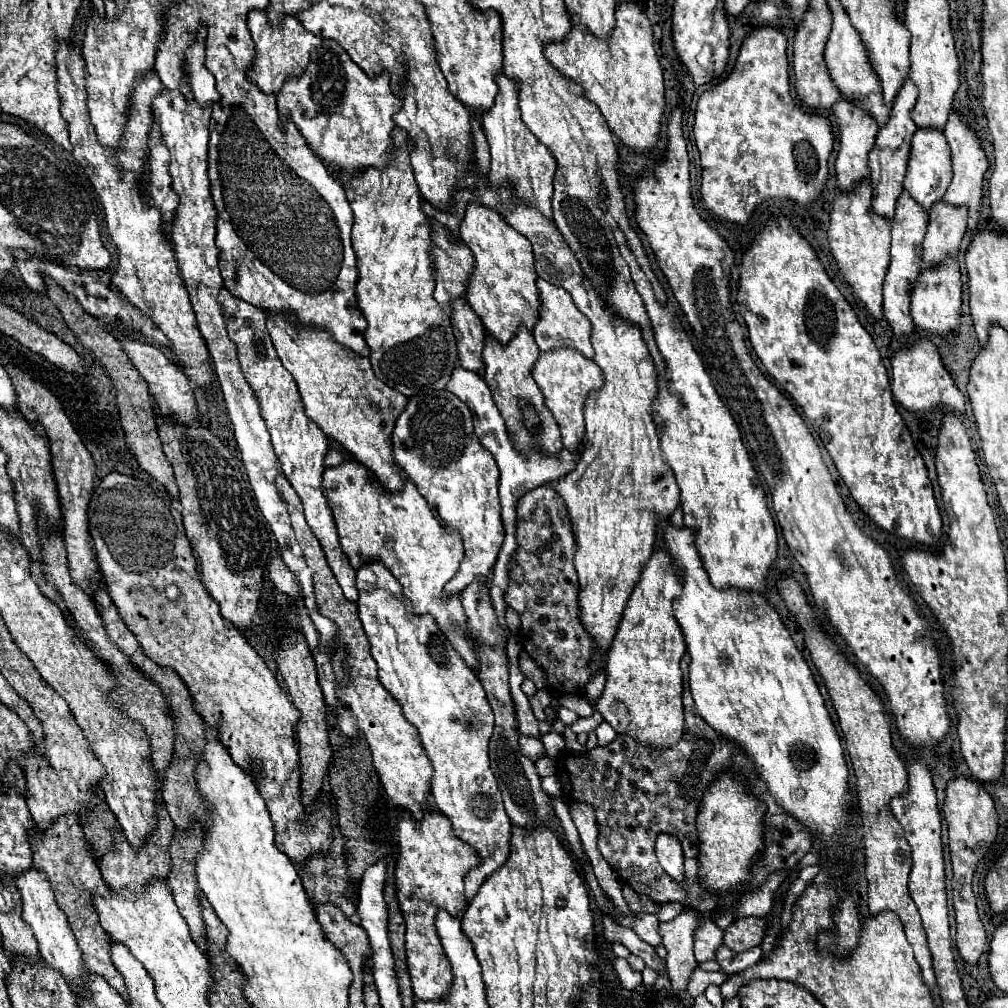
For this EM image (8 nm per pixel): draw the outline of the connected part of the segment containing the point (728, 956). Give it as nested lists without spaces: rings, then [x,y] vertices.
[[[719,945],[715,959],[721,965],[721,971],[725,971],[727,975],[733,975],[739,971],[745,971],[747,967],[753,967],[759,961],[759,953],[761,953],[761,947],[737,953],[737,951],[727,949],[725,945]]]

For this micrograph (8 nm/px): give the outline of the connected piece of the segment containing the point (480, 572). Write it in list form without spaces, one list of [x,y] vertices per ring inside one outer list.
[[[447,389],[411,397],[395,423],[393,447],[397,465],[421,491],[435,517],[457,529],[463,539],[465,557],[457,575],[447,583],[445,593],[457,595],[475,577],[489,577],[505,537],[497,495],[499,469],[491,453],[475,437],[469,407]]]

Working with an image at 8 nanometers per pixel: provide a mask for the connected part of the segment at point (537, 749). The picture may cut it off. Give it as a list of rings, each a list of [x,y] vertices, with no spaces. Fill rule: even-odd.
[[[521,735],[519,737],[519,745],[521,745],[521,751],[531,759],[531,761],[537,761],[545,755],[545,747],[541,743],[539,737],[527,737],[527,735]]]

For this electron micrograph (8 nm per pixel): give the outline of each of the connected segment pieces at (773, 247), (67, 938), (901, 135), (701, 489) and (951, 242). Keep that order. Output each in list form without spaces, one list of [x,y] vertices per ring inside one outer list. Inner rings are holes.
[[[779,215],[769,219],[765,229],[757,233],[742,254],[737,303],[749,329],[749,341],[769,375],[789,393],[817,429],[855,503],[879,527],[893,535],[915,539],[925,545],[937,543],[941,537],[939,507],[933,497],[923,457],[915,449],[911,433],[895,409],[881,355],[873,337],[859,323],[853,307],[829,279],[815,249],[787,217]]]
[[[31,867],[15,883],[17,883],[17,887],[21,891],[21,897],[23,897],[23,919],[31,925],[31,929],[33,929],[33,933],[37,937],[39,955],[47,961],[49,967],[53,967],[53,969],[57,969],[57,971],[63,973],[65,981],[69,983],[69,987],[73,991],[85,989],[83,987],[83,973],[87,973],[87,967],[83,965],[81,951],[77,947],[77,941],[73,937],[73,933],[71,933],[67,917],[65,917],[65,913],[55,903],[53,889],[51,889],[45,873],[39,871],[39,869],[35,869],[35,867]]]
[[[905,77],[903,89],[895,95],[895,101],[889,111],[887,123],[879,127],[875,145],[869,153],[869,169],[871,169],[871,185],[873,185],[873,201],[871,207],[875,213],[891,219],[895,213],[895,201],[899,193],[903,191],[903,179],[905,179],[905,169],[909,161],[909,149],[911,149],[911,137],[917,129],[917,125],[911,121],[911,109],[915,107],[917,101],[917,89],[911,77]]]
[[[617,225],[611,227],[617,245],[631,269],[637,293],[643,297],[653,337],[665,363],[665,371],[657,375],[657,397],[651,407],[665,459],[681,487],[685,525],[697,531],[695,543],[713,587],[737,587],[763,595],[767,573],[771,571],[771,563],[777,557],[777,531],[767,509],[761,481],[743,445],[739,427],[729,409],[719,399],[701,357],[681,327],[681,321],[671,309],[657,301],[647,275],[641,271],[625,241],[623,231]],[[691,421],[699,421],[703,429],[691,429]]]
[[[937,201],[929,209],[929,225],[923,241],[925,265],[935,265],[947,257],[957,257],[957,249],[965,231],[967,209],[955,209],[955,205]]]

